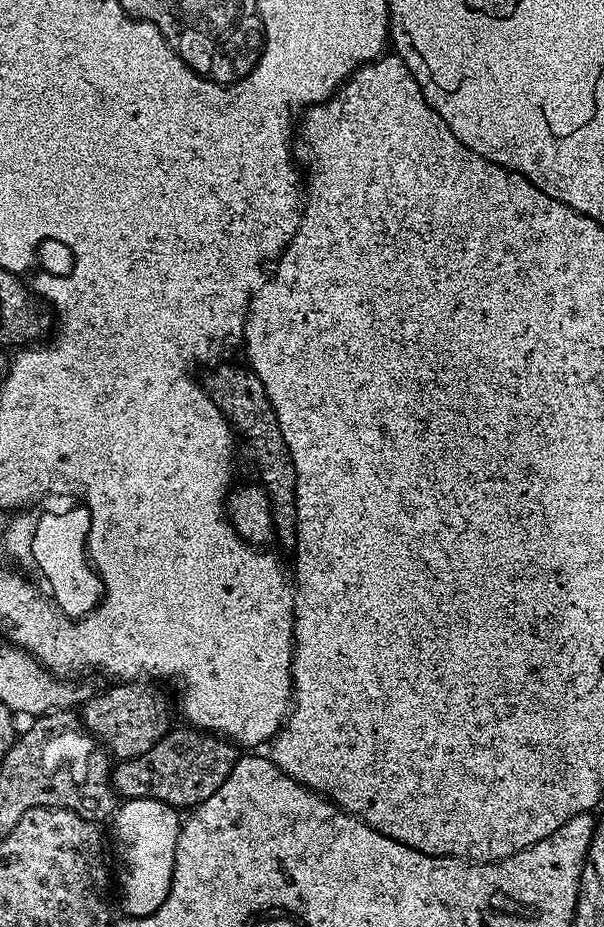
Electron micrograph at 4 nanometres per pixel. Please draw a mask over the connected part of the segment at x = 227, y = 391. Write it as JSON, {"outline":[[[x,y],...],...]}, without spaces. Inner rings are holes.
{"outline":[[[230,362],[217,365],[206,383],[206,391],[212,401],[220,408],[221,415],[227,417],[229,423],[244,432],[248,440],[252,440],[252,448],[260,459],[264,469],[260,478],[265,483],[262,488],[268,497],[270,507],[270,524],[274,529],[274,536],[281,540],[286,547],[292,548],[296,544],[296,520],[298,509],[296,506],[296,467],[292,455],[288,453],[286,438],[278,426],[278,418],[268,400],[268,393],[260,382],[260,377],[247,367],[234,368]]]}

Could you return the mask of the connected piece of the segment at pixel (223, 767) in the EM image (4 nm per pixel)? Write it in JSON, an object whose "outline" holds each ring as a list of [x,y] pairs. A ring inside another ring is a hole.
{"outline":[[[173,727],[157,744],[150,746],[146,754],[133,760],[119,761],[110,772],[117,797],[157,800],[177,810],[191,810],[206,802],[206,798],[226,782],[230,770],[234,770],[238,748],[222,736],[188,727]]]}

